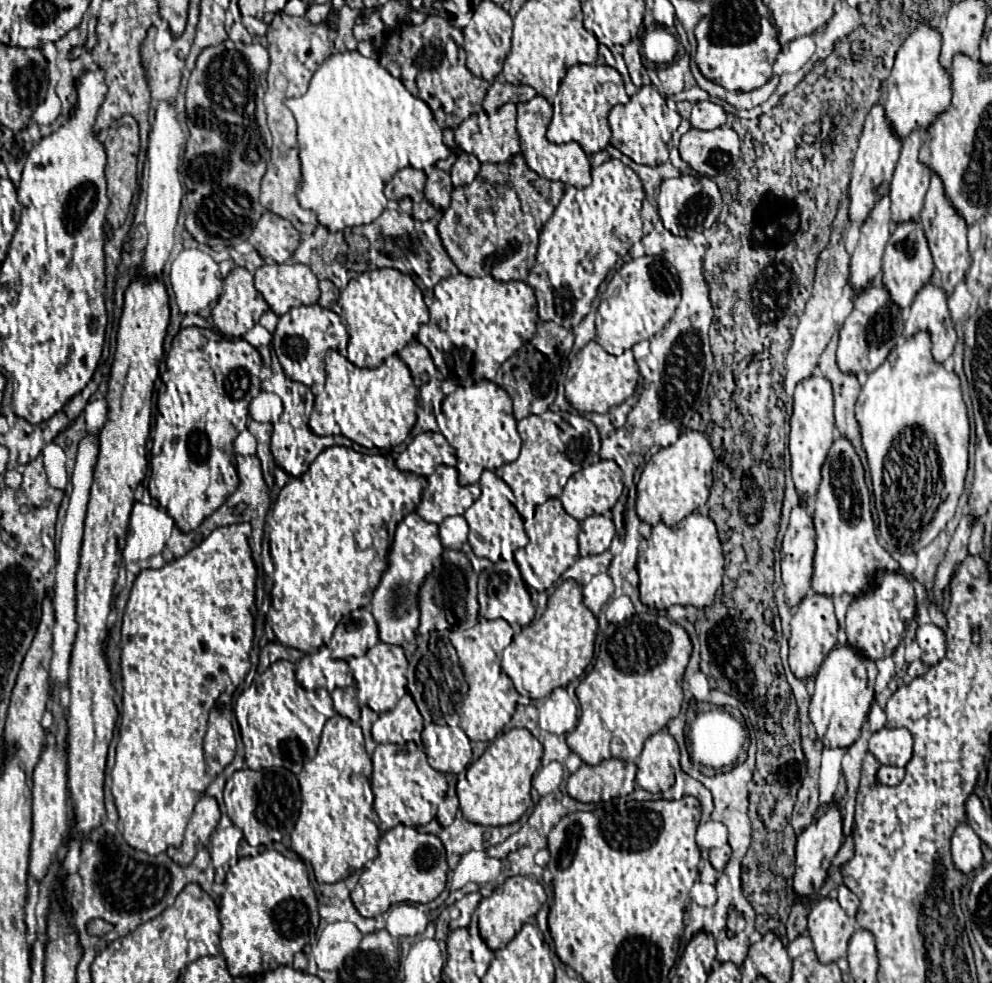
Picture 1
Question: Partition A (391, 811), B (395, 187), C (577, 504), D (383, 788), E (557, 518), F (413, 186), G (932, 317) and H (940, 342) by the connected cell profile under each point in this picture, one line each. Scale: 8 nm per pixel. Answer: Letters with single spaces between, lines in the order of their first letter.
A D
B F
C
E
G H

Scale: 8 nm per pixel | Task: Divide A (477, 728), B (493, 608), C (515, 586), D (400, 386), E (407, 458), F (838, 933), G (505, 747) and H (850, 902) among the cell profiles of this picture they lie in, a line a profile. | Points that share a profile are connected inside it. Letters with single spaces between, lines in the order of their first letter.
A
B C
D
E
F
G
H

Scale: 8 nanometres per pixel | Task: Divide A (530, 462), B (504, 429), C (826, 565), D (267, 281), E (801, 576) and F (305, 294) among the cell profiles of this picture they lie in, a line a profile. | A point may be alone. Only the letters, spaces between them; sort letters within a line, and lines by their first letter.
A
B
C
D F
E

